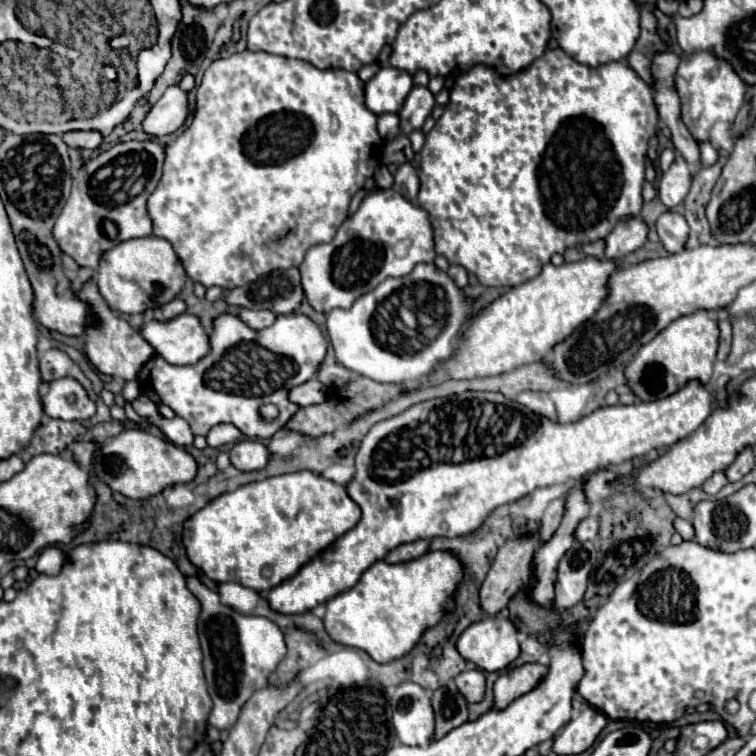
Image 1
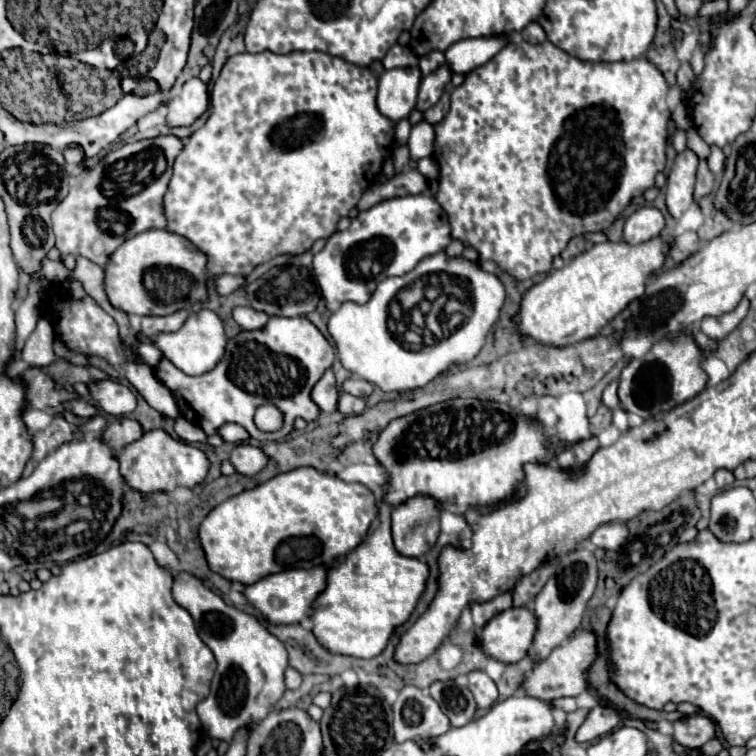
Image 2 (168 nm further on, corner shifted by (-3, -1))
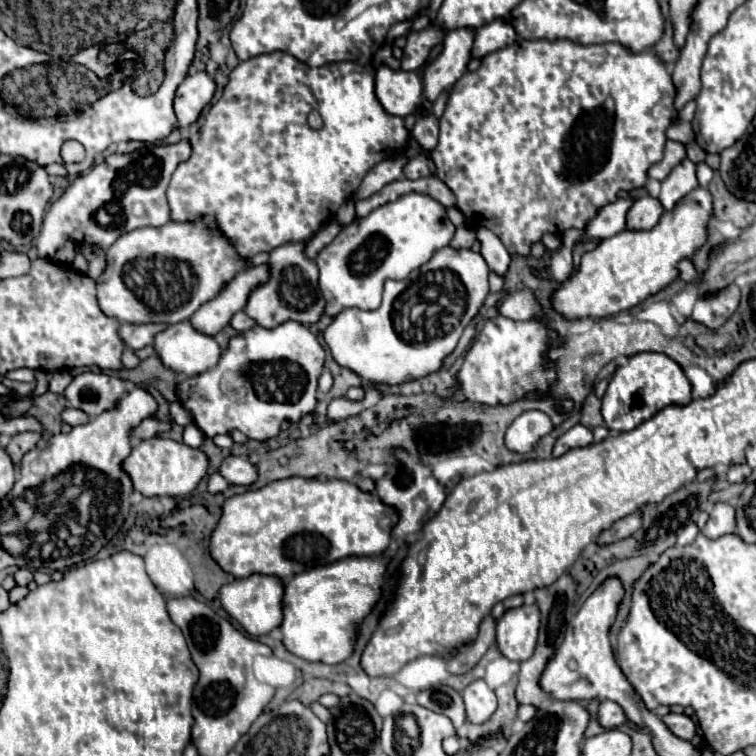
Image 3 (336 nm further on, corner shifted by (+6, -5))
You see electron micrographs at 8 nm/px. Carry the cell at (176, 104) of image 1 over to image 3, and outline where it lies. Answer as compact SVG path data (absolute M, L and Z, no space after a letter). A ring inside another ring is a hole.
M199 70L199 74L187 76L179 84L175 92L175 114L181 128L191 126L199 118L201 110L211 102L215 88L217 84L213 76L209 76L205 70Z

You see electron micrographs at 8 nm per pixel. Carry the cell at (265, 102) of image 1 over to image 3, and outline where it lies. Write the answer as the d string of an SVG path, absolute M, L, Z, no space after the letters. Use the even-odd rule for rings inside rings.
M271 52L271 54L255 56L251 60L241 62L231 72L223 96L211 106L211 110L205 118L205 124L201 128L201 142L193 144L191 158L177 166L173 178L171 178L171 184L167 188L171 220L197 220L203 214L213 214L215 226L219 230L223 230L223 234L237 246L237 252L245 258L251 258L259 252L271 252L273 248L289 244L289 242L303 242L303 240L311 238L323 222L327 222L335 216L339 206L347 200L347 196L351 196L359 188L365 174L377 162L387 160L387 158L395 158L395 156L403 156L409 138L411 138L411 134L405 128L405 120L387 114L383 110L381 102L377 100L377 96L375 96L375 72L373 72L371 66L361 66L357 62L333 62L333 64L325 64L325 66L319 66L319 68L311 68L311 66L295 60L293 56L289 56L285 52ZM311 110L319 112L321 122L323 122L321 128L309 126L307 116L309 116Z

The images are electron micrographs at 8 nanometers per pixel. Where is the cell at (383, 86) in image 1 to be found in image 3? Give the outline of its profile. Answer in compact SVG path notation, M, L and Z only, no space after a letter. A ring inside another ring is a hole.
M381 66L375 74L375 92L383 108L393 116L413 114L423 102L423 82L417 72Z

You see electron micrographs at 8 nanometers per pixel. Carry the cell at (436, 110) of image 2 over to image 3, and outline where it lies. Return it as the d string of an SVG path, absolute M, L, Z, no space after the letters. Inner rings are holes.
M433 114L429 116L421 116L415 122L415 128L411 130L413 140L421 146L421 150L431 152L437 146L437 136L439 136L439 122Z

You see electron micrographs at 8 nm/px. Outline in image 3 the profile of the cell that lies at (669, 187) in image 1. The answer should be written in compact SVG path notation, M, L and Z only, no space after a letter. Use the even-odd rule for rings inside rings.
M683 160L679 166L671 170L671 174L661 182L661 194L659 200L665 210L671 210L685 194L695 190L699 186L697 174L695 174L695 164L691 160Z

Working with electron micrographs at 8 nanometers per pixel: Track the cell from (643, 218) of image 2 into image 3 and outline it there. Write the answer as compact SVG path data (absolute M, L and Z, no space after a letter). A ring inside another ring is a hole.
M641 196L633 202L633 206L627 212L627 228L629 230L649 230L659 222L663 212L665 210L657 198Z

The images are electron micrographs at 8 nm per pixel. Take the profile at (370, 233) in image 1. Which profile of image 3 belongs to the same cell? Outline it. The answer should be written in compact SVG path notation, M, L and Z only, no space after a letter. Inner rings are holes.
M409 192L403 198L395 202L387 202L379 208L375 208L367 218L355 218L349 226L341 228L341 232L335 236L335 240L325 246L317 256L317 266L321 270L319 274L319 288L323 292L323 298L327 302L325 314L335 318L345 308L363 308L363 310L375 310L381 304L381 292L385 280L403 280L407 274L423 266L435 250L447 246L455 234L455 226L447 216L447 208L433 200L429 194Z

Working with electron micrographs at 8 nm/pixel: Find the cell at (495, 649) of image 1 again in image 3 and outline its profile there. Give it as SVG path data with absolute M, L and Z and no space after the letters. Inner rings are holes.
M523 604L519 608L507 610L497 622L497 646L501 654L517 662L531 658L537 644L539 622L541 614L537 604Z

